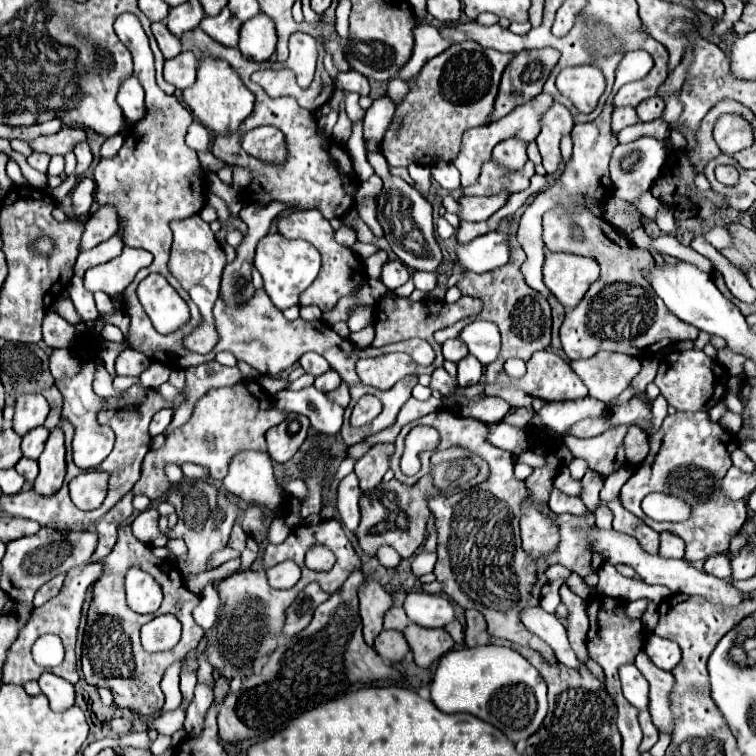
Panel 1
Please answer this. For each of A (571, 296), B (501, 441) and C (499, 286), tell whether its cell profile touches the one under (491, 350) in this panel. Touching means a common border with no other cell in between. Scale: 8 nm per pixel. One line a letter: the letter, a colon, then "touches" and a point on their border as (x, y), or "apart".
A: apart
B: apart
C: touches (498, 330)

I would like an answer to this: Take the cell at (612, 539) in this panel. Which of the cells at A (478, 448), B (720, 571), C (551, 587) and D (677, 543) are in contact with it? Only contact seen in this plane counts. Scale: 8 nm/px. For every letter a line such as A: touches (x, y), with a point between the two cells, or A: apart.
A: touches (593, 548)
B: touches (713, 575)
C: apart
D: touches (669, 557)

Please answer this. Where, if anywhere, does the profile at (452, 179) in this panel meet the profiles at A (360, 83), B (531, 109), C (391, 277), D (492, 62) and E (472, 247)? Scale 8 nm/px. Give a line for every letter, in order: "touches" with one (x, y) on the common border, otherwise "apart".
A: apart
B: touches (459, 172)
C: apart
D: touches (441, 160)
E: apart

